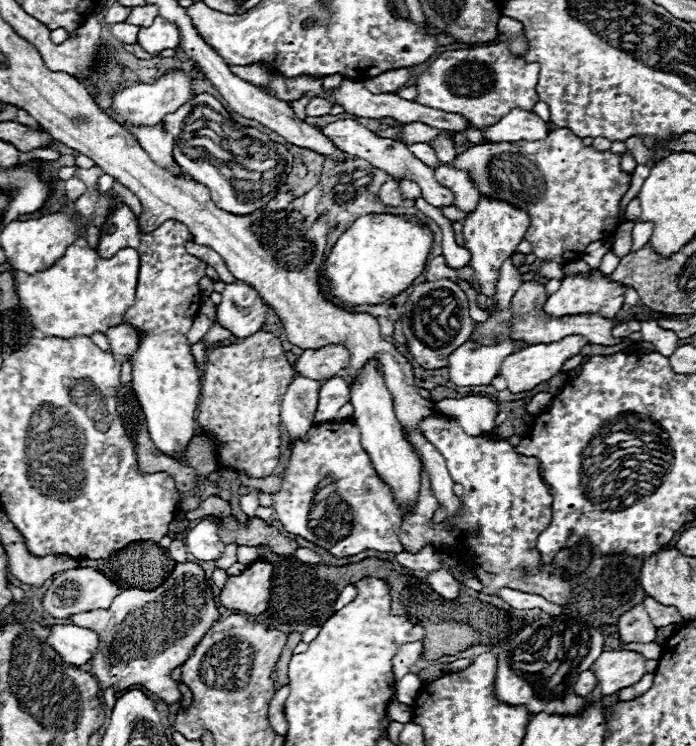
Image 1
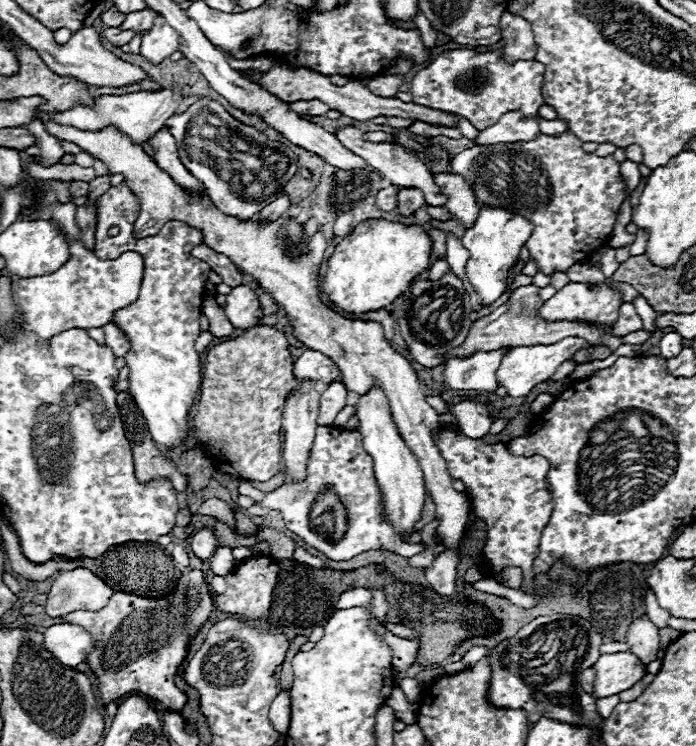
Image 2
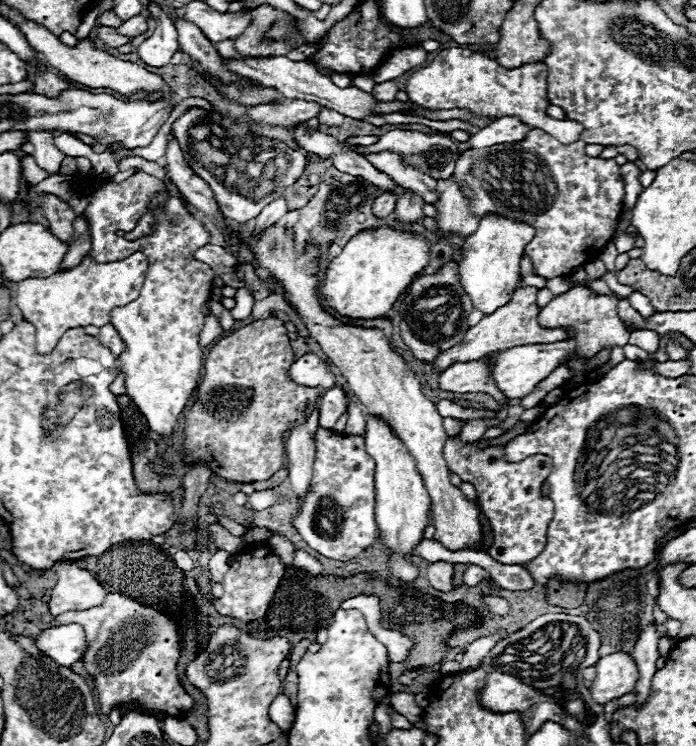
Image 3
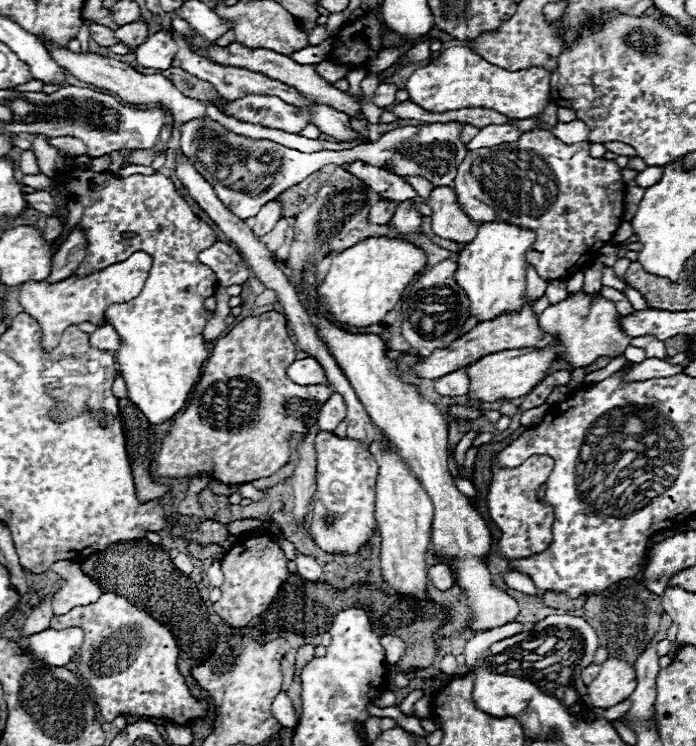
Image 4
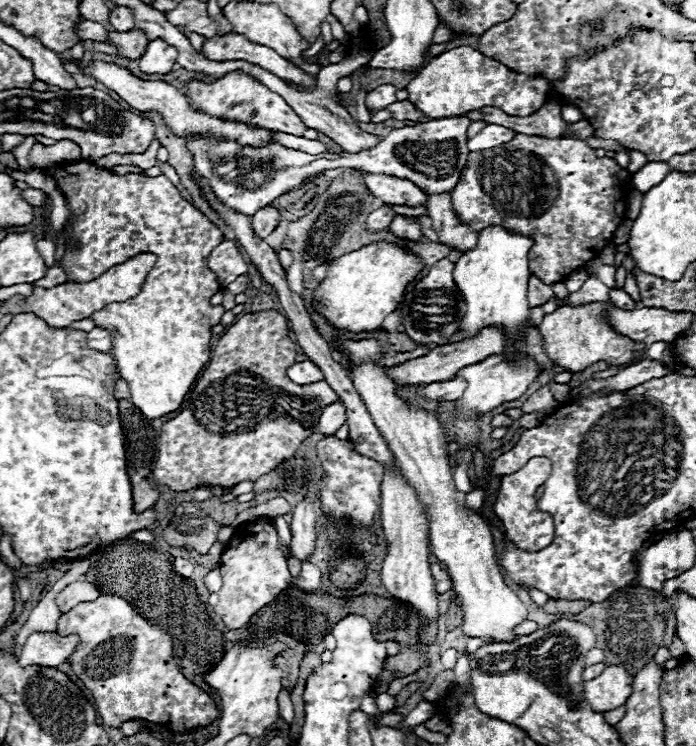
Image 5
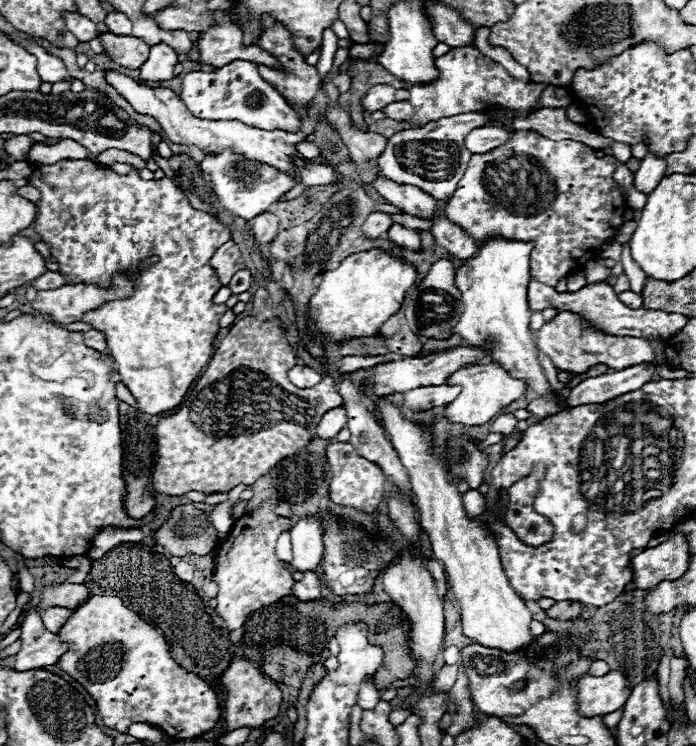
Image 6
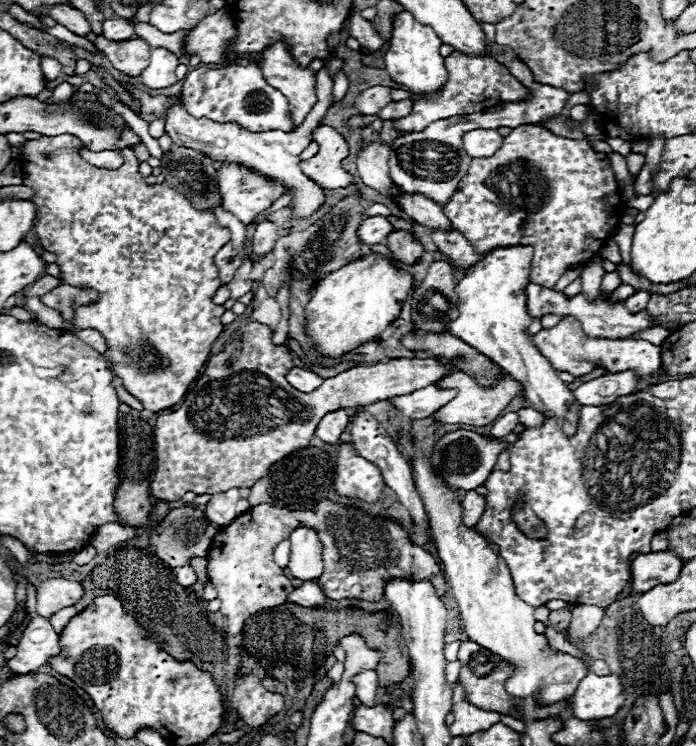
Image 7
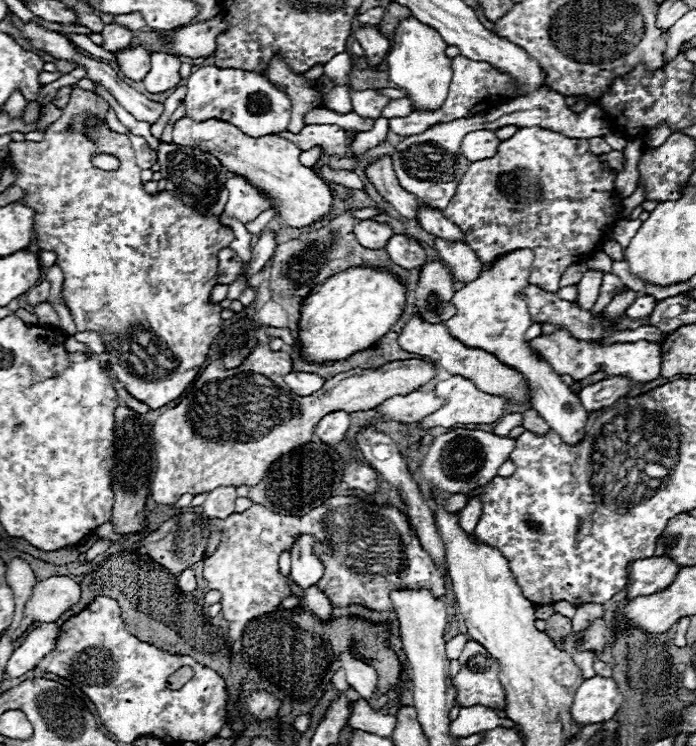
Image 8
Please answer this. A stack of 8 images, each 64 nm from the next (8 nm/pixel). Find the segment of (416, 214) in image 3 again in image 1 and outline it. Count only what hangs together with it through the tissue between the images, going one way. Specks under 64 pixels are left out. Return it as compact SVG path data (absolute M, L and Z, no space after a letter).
M402 180L400 182L400 192L402 192L402 198L404 200L416 200L416 198L422 196L418 184L416 182L408 182L408 180Z

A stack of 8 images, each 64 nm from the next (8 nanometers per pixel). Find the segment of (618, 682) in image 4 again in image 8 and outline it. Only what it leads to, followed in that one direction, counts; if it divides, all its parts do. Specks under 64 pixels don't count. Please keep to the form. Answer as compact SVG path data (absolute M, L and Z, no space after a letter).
M594 676L584 680L574 694L572 718L580 726L610 720L622 704L622 694L612 678Z

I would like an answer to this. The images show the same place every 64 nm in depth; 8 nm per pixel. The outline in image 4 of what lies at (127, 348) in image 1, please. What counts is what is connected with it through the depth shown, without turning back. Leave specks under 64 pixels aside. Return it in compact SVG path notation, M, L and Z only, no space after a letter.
M104 324L104 326L98 326L92 334L90 334L90 344L98 350L108 350L108 352L114 352L118 350L120 346L120 338L116 334L116 330L110 326L110 324Z

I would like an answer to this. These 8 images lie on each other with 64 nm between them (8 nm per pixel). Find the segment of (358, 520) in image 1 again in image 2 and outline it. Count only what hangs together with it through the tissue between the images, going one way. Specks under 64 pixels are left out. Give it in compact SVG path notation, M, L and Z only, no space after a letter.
M316 428L314 446L308 460L308 476L300 484L284 484L278 490L272 490L264 496L260 502L262 508L280 510L284 514L286 528L298 534L306 544L322 552L330 560L350 560L366 550L392 550L400 556L416 556L426 550L428 544L404 544L396 538L396 530L382 522L380 510L382 510L382 496L380 488L374 478L374 462L370 454L366 454L362 446L362 436L358 430L338 430L338 428Z

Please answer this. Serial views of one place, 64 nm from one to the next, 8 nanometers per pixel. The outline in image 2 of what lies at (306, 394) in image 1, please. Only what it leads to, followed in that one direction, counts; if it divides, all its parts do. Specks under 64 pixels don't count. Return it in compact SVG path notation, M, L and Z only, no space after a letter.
M300 382L300 390L296 396L288 398L286 408L284 408L284 420L282 420L282 430L284 430L284 466L286 466L286 476L288 480L304 480L306 478L306 466L308 466L308 456L314 444L314 434L316 434L316 418L318 418L318 406L320 406L320 392L316 390L316 382Z

